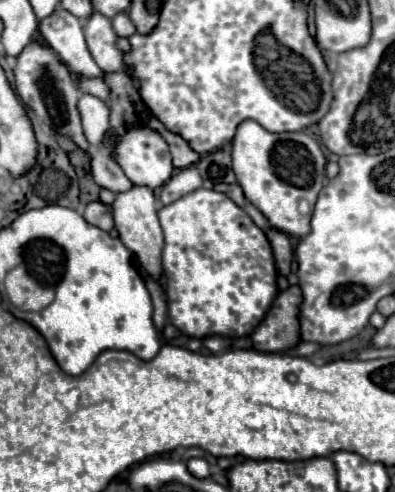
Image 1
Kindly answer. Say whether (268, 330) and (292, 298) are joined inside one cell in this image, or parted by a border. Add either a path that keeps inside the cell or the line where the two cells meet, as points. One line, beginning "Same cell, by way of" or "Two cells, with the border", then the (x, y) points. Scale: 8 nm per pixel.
Same cell, by way of (282, 317), (285, 301)

